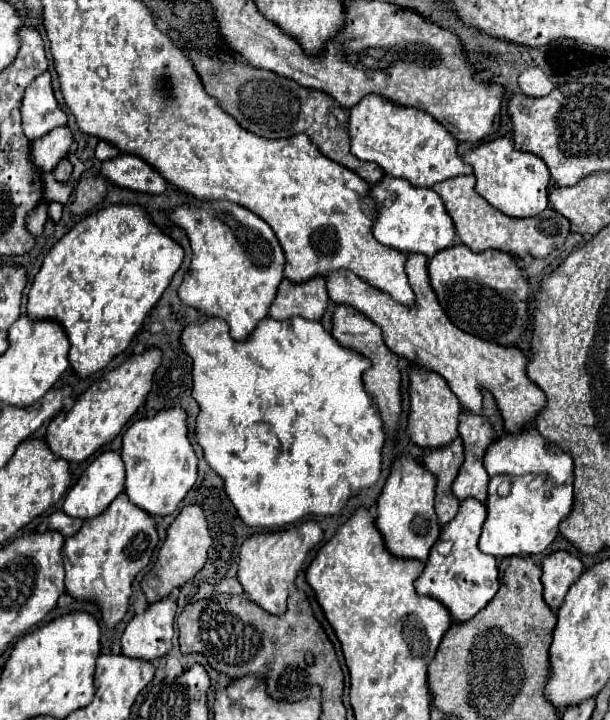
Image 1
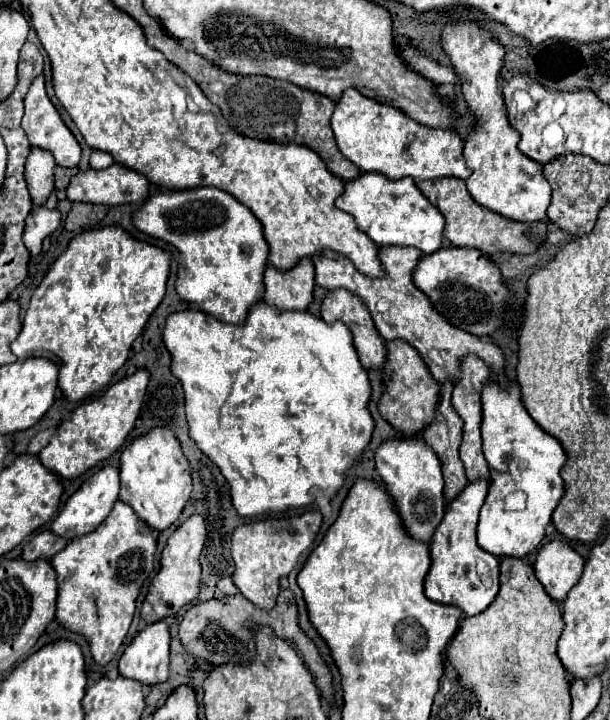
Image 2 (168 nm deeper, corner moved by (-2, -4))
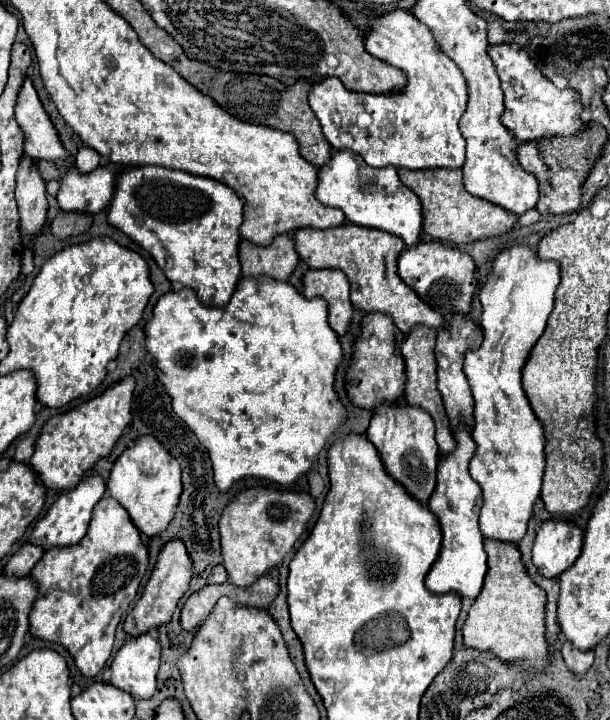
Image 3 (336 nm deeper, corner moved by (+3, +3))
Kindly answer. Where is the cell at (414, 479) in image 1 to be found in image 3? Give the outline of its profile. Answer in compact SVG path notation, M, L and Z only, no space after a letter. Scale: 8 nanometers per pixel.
M406 402L380 404L380 408L376 408L372 414L366 436L378 448L388 474L398 480L414 498L426 502L434 492L438 466L438 444L434 440L432 416L428 416L424 408L412 408Z

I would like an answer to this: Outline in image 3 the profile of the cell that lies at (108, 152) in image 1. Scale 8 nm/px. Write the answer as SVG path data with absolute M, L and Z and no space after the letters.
M82 146L82 148L78 150L76 158L74 158L74 166L76 166L78 172L88 174L88 172L92 172L96 166L100 166L100 156L98 156L98 152L92 152L92 148Z

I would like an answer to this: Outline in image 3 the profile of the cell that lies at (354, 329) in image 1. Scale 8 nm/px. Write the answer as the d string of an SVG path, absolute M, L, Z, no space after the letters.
M318 268L306 270L302 278L302 294L306 298L320 296L328 302L328 324L336 334L346 334L350 318L352 318L352 302L350 302L350 286L344 272L336 268Z

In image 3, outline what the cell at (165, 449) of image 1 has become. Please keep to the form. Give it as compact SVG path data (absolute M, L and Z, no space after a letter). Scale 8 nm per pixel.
M142 436L116 460L106 486L110 490L110 496L126 508L136 528L144 536L152 538L164 532L176 514L176 506L182 494L180 464L154 436Z

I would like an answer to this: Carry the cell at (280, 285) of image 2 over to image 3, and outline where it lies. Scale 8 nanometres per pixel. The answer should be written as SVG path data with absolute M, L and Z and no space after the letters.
M288 234L276 236L268 246L258 246L248 240L242 240L238 246L238 258L242 264L242 276L266 274L274 280L288 280L298 264L298 254L294 242Z

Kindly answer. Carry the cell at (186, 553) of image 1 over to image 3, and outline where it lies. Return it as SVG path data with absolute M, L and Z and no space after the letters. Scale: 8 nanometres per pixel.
M172 540L168 542L160 556L158 562L152 570L152 576L148 580L148 584L144 586L144 592L140 596L140 600L136 602L136 606L128 612L126 620L124 620L124 632L128 636L140 636L150 632L152 628L158 628L162 624L168 624L172 620L172 614L176 610L178 600L186 594L188 584L190 584L190 576L192 576L192 560L186 552L186 546L180 540Z

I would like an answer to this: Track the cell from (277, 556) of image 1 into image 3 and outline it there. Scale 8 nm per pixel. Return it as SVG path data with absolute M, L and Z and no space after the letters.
M256 486L238 492L220 516L222 564L228 572L228 580L234 586L250 586L266 570L278 566L304 532L312 514L314 498L308 492L274 486Z

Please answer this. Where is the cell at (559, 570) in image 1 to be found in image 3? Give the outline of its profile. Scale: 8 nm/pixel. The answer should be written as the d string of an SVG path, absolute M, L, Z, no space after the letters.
M546 520L536 530L532 562L546 578L558 578L582 552L582 528L566 520Z

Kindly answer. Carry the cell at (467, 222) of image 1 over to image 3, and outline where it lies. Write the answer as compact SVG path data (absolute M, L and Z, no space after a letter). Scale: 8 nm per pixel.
M400 168L398 176L404 186L408 186L422 204L422 230L442 242L452 244L466 244L484 240L490 236L500 236L508 232L516 222L518 216L480 198L472 198L464 184L462 184L462 170L450 170L450 168L434 168L434 170L406 170Z

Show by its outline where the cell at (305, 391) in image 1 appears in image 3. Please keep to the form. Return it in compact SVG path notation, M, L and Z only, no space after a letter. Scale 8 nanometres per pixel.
M260 276L260 280L240 278L240 282L236 284L236 290L230 298L230 304L226 304L224 308L202 304L196 298L196 292L190 288L170 290L158 298L158 302L152 310L152 318L144 326L144 334L146 334L146 352L150 352L154 356L156 376L160 378L166 392L170 394L176 416L180 420L184 420L184 424L196 434L200 444L208 450L212 468L214 468L214 480L222 492L226 492L240 478L264 478L264 480L270 480L274 484L288 488L306 470L310 470L310 466L318 460L320 450L328 442L328 436L346 420L346 408L340 404L338 394L334 392L334 372L342 360L342 348L340 348L336 332L332 332L332 328L328 324L326 302L322 298L304 298L288 282L272 280L268 276Z

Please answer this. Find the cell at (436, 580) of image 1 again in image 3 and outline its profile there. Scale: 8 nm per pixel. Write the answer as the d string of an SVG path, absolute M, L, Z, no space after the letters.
M460 424L454 436L456 436L456 448L452 450L452 456L440 456L438 484L432 496L428 498L428 508L438 516L442 526L442 548L436 562L432 564L432 570L426 576L426 586L430 588L430 592L436 592L436 594L458 592L464 598L476 598L482 590L484 576L488 572L484 536L478 526L482 492L468 472L468 464L476 450L476 444L472 442L472 436L466 424Z

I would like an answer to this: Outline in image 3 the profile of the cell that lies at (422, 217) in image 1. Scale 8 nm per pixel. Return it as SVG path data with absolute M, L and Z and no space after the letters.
M332 150L330 152L330 162L318 168L318 188L316 188L316 198L324 204L324 206L332 206L344 212L346 220L350 224L356 226L366 226L366 228L376 228L376 230L384 230L390 234L396 234L404 240L406 246L412 246L420 240L420 232L422 232L422 208L420 208L420 200L412 194L412 190L408 190L400 178L396 168L372 168L368 164L364 164L364 160L360 160L360 156L356 156L354 152L340 152L340 150Z

